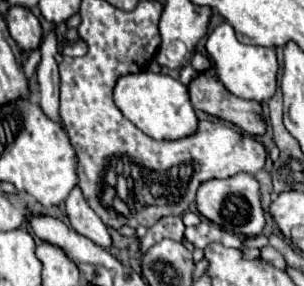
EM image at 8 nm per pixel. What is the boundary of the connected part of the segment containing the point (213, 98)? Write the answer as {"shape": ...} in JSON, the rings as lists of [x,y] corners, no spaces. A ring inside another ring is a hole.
{"shape":[[[213,67],[193,77],[193,81],[189,83],[189,97],[191,97],[191,105],[199,111],[235,123],[237,127],[241,127],[251,135],[265,133],[261,103],[231,95],[221,85]]]}

